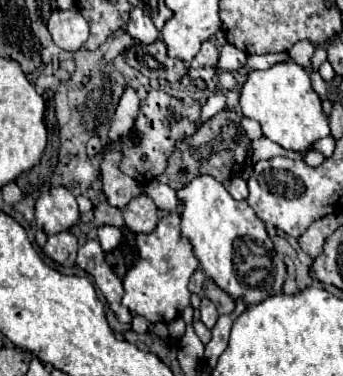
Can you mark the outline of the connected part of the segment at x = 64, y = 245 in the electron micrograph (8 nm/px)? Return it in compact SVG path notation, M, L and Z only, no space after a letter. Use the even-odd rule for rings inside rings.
M62 231L56 235L48 237L48 243L42 249L46 257L56 261L62 267L72 267L76 261L76 251L78 251L78 241L70 231Z

